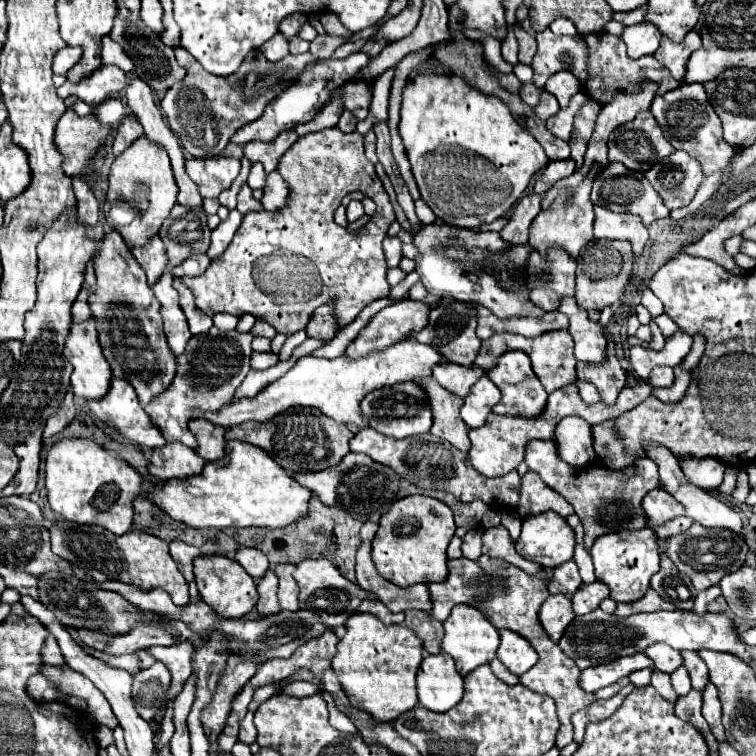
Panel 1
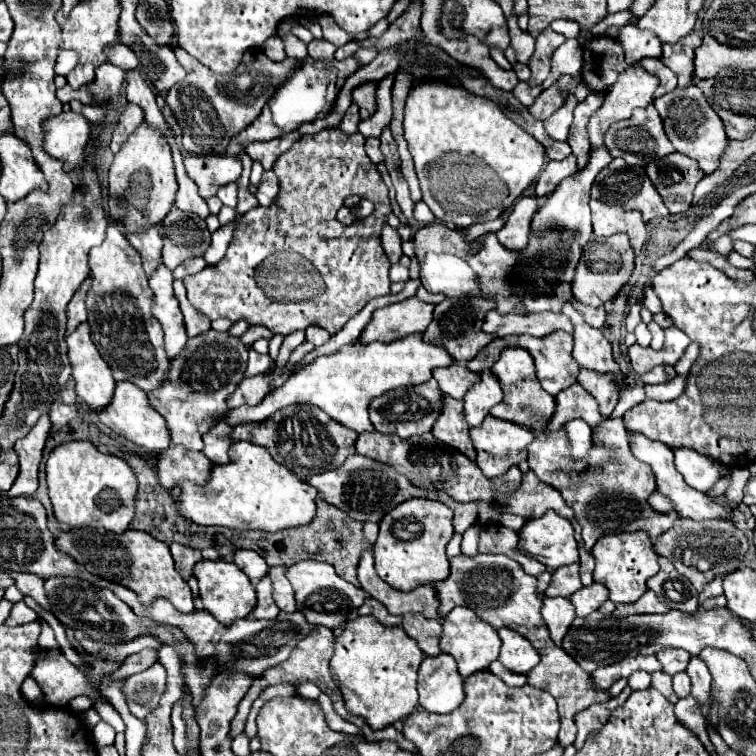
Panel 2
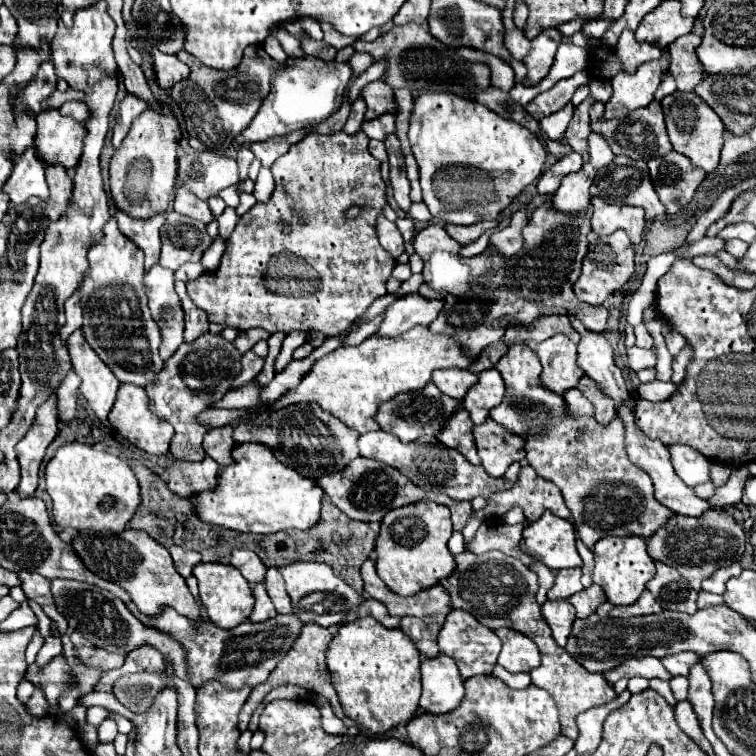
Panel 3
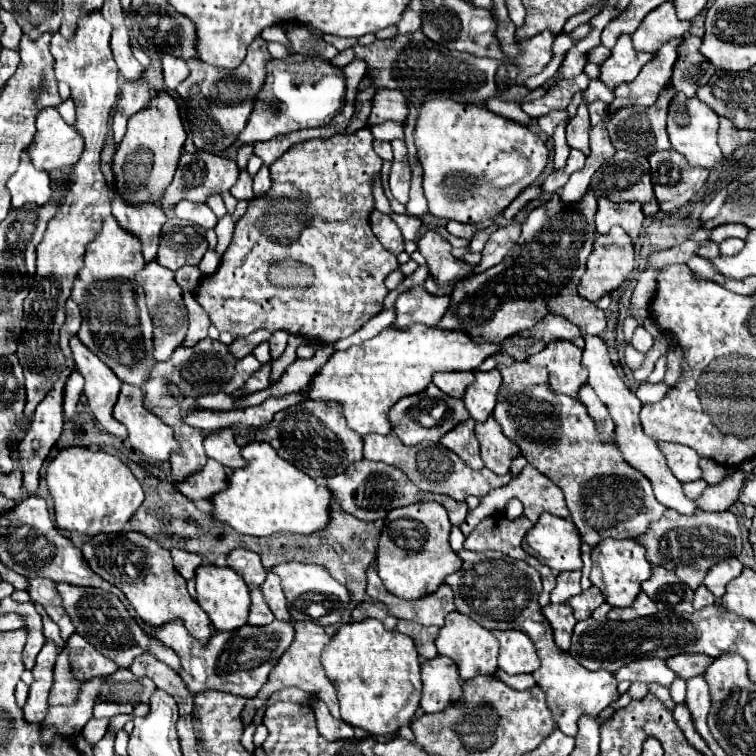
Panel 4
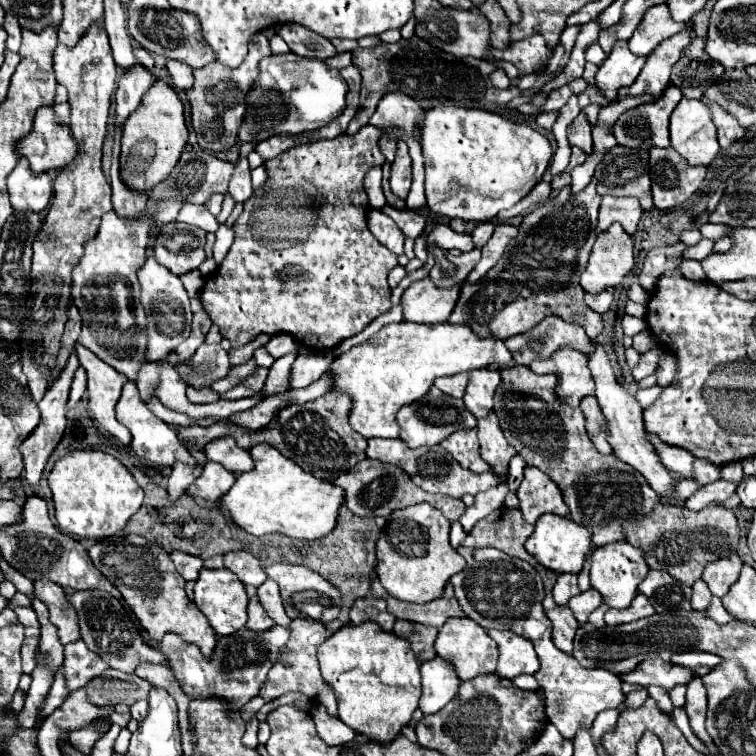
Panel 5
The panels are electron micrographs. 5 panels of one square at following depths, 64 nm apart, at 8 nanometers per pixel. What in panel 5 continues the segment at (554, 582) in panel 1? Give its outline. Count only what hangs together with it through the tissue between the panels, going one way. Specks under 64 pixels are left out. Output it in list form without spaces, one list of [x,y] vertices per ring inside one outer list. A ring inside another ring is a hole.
[[[560,574],[556,584],[554,584],[554,600],[556,600],[556,604],[566,606],[568,600],[572,596],[576,596],[576,594],[580,594],[580,588],[576,584],[576,576],[574,574]]]

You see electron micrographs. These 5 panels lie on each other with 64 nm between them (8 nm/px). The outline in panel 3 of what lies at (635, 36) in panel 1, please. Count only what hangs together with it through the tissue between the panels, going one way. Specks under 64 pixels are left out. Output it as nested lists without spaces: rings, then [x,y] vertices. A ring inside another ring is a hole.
[[[622,32],[616,48],[614,48],[614,54],[622,66],[622,72],[636,72],[636,68],[644,62],[650,62],[650,60],[658,60],[660,58],[660,48],[658,46],[652,46],[652,44],[636,44],[636,38],[634,38],[634,32]]]

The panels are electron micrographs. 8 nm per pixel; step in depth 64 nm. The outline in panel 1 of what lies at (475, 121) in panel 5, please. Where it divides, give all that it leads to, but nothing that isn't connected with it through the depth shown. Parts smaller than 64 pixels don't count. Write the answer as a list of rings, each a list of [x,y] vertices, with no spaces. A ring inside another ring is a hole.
[[[420,74],[406,88],[400,110],[400,136],[412,164],[422,200],[446,224],[478,228],[504,216],[522,196],[532,176],[550,162],[544,148],[510,114],[508,106],[496,98],[470,88],[458,76]]]

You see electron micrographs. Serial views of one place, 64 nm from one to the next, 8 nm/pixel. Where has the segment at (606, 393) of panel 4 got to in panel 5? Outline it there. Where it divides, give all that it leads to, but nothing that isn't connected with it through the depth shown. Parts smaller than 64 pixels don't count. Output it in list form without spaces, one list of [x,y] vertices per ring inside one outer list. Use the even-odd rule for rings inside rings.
[[[596,344],[596,352],[592,352],[592,356],[588,356],[588,366],[590,366],[594,382],[596,382],[596,398],[598,398],[600,410],[604,414],[604,420],[606,420],[606,440],[612,446],[612,454],[616,458],[620,458],[622,462],[630,464],[634,470],[638,470],[658,494],[672,494],[674,480],[662,466],[660,456],[656,454],[654,446],[644,436],[646,430],[644,430],[644,420],[642,420],[642,408],[640,408],[638,400],[634,396],[630,396],[622,388],[622,384],[616,382],[616,376],[612,372],[612,366],[608,362],[608,356],[606,356],[602,344]]]

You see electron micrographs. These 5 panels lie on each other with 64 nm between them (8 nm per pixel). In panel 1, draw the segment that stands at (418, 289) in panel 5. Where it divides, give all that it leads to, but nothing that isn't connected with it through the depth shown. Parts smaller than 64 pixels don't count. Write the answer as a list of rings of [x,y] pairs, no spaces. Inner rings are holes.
[[[400,300],[400,302],[394,302],[392,306],[386,306],[382,308],[378,314],[374,314],[370,318],[370,322],[360,330],[360,334],[356,336],[356,340],[348,346],[346,354],[348,356],[364,356],[372,350],[382,350],[384,346],[392,346],[396,344],[398,340],[404,340],[408,334],[412,332],[418,332],[422,330],[426,324],[428,324],[428,314],[430,314],[430,306],[424,304],[424,302],[416,302],[416,300]]]

